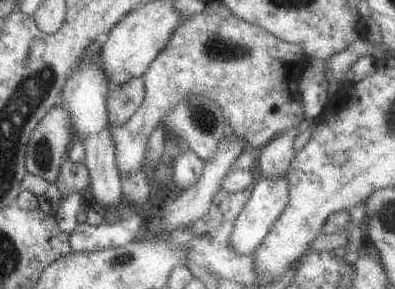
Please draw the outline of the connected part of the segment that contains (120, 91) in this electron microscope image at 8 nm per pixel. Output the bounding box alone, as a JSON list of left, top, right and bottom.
[106,78,144,126]

